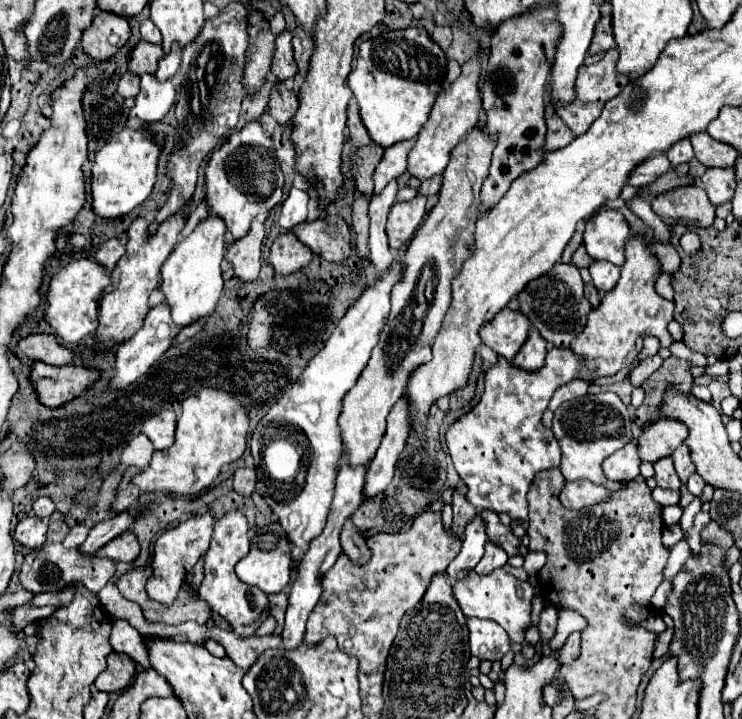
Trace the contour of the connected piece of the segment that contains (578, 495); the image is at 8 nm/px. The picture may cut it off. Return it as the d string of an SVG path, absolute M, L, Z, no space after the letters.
M587 479L573 482L573 487L564 487L559 500L568 509L582 509L588 505L604 503L610 499L610 491L602 485L596 485Z

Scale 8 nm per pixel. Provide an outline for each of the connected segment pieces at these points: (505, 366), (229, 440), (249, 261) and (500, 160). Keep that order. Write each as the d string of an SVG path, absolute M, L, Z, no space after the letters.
M552 349L546 355L546 365L540 371L534 371L534 373L520 371L514 365L510 365L508 361L500 359L484 375L486 389L484 389L484 395L482 395L480 403L470 413L466 413L456 423L452 423L450 429L446 431L446 443L448 443L450 457L454 461L454 467L456 467L458 475L462 477L462 481L468 485L466 499L478 511L492 509L496 513L508 513L510 519L512 519L512 531L518 537L522 537L528 529L526 493L528 493L528 487L530 487L532 479L538 475L538 471L559 466L562 457L558 441L552 437L552 431L546 429L540 423L540 417L542 417L544 409L548 407L552 393L560 385L570 383L576 377L576 373L580 371L582 363L584 361L580 357L576 357L570 349Z
M204 387L182 401L182 415L178 419L178 427L174 411L160 411L158 415L152 415L148 421L144 421L142 431L150 437L154 449L158 451L152 455L148 469L144 469L140 475L134 477L134 483L142 491L166 489L172 495L196 495L212 485L222 465L228 465L242 457L246 449L248 411L240 405L240 401L232 393Z
M252 221L252 227L246 233L246 237L228 245L226 259L232 263L234 273L242 281L254 281L258 277L262 239L264 239L264 225L260 221Z
M554 3L544 9L538 7L524 17L504 21L504 25L500 25L492 35L486 79L482 83L482 105L488 117L486 133L496 135L496 147L492 151L490 173L480 189L478 213L490 211L508 191L516 177L532 171L544 161L544 111L548 95L548 69L556 51L556 37L560 37L560 25L556 25Z

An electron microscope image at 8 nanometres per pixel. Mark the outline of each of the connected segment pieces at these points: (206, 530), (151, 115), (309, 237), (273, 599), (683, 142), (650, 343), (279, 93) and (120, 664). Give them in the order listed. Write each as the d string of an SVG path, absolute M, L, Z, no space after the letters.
M210 513L202 515L202 517L190 517L188 521L182 521L180 525L168 529L166 533L162 533L156 539L154 559L152 559L152 575L146 583L146 593L154 601L158 601L162 605L172 605L172 601L176 601L186 573L192 571L196 561L208 551L210 537L212 537L212 525L214 525L214 517Z
M142 75L140 93L136 95L136 103L130 109L130 117L142 123L162 121L162 117L172 109L176 99L176 91L172 81L156 81L154 75Z
M330 215L312 223L300 223L292 231L306 247L312 249L312 253L320 251L320 257L326 261L340 263L352 255L350 227L340 215Z
M276 593L276 595L268 595L270 601L270 615L276 619L278 627L274 629L274 635L282 633L282 625L284 625L284 613L286 613L286 595L284 593Z
M680 139L678 143L674 143L674 145L666 151L666 157L668 157L668 161L670 161L674 167L680 165L680 163L688 163L688 161L694 157L690 141L688 141L688 139Z
M646 336L644 338L644 349L638 355L639 361L647 357L656 355L660 350L660 341L656 336Z
M276 81L272 85L272 91L270 91L270 101L268 101L268 113L280 123L280 125L286 125L290 123L290 119L296 115L296 109L298 109L298 101L296 101L296 95L286 89L284 83Z
M110 653L108 655L108 667L100 673L96 679L96 689L104 693L116 693L130 685L134 675L136 663L126 653Z

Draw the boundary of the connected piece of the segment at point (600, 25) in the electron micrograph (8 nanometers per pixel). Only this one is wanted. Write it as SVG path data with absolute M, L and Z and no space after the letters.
M602 15L600 21L596 23L596 29L594 29L594 37L592 37L592 43L590 43L590 49L588 53L596 55L600 51L608 51L608 49L614 49L614 37L612 37L612 25L610 25L610 17L608 15Z

